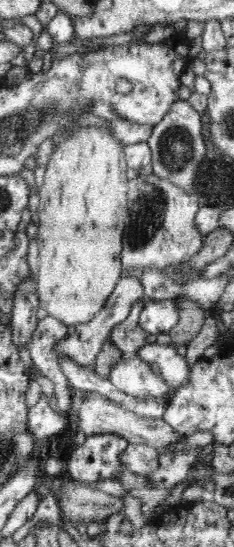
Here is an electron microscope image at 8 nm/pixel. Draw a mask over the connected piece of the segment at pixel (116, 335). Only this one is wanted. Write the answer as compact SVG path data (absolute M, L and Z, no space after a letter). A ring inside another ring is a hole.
M142 300L136 301L131 306L131 311L126 319L114 326L114 330L112 330L110 340L124 356L137 354L142 346L146 347L148 344L157 342L156 335L145 332L140 326L139 314L143 306Z

